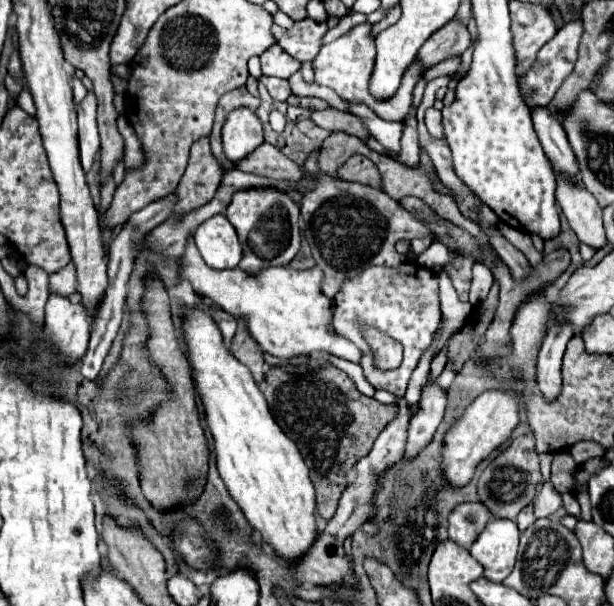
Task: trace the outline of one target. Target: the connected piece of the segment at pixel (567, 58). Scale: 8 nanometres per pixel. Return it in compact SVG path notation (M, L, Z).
M582 20L568 22L568 24L562 26L562 30L538 52L536 62L532 64L532 68L526 72L526 76L524 76L522 82L520 82L522 100L524 100L524 104L526 104L530 110L548 106L550 100L552 100L552 96L556 94L556 90L558 90L560 84L564 82L564 78L572 72L574 60L576 60L578 42L580 42L580 34L582 34Z

